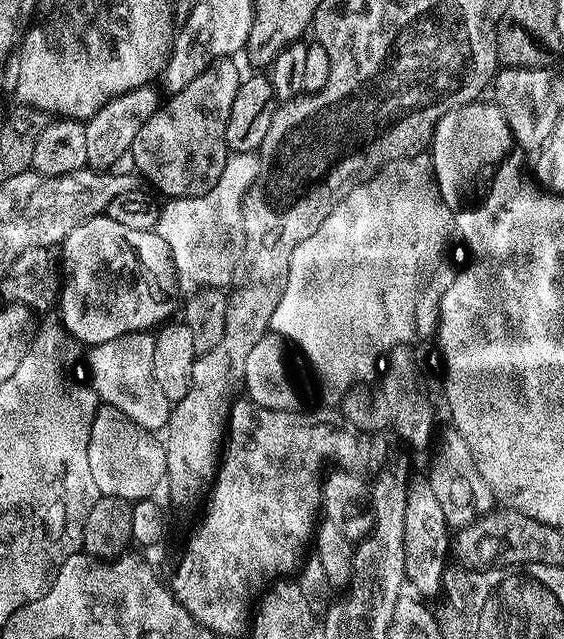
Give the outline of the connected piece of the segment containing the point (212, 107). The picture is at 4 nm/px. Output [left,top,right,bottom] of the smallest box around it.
[130,58,244,199]

